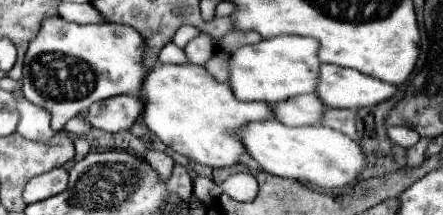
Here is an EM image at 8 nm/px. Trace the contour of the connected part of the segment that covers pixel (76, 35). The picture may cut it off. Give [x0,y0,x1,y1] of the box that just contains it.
[22,17,146,132]

